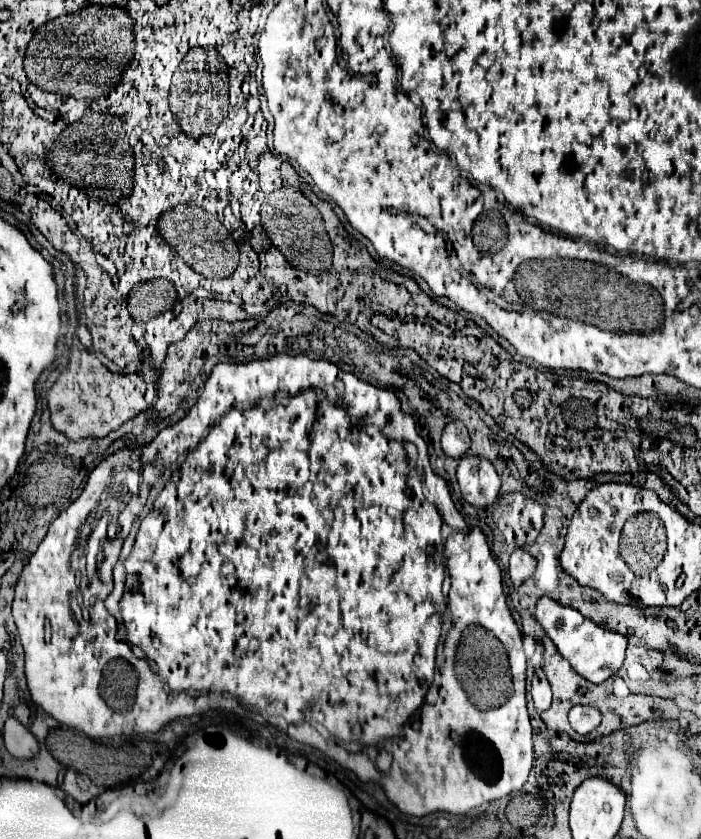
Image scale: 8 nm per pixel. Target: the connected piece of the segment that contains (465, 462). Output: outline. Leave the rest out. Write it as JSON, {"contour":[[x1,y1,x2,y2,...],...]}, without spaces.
{"contour":[[464,456,458,464,456,476,466,502,480,508,496,502,500,494,500,476,490,460,480,456]]}

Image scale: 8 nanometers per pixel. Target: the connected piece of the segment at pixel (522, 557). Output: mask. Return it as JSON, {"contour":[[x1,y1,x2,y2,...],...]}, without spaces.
{"contour":[[522,552,510,556,510,579,515,588,524,582,524,577,530,577,536,570,536,560,530,554]]}

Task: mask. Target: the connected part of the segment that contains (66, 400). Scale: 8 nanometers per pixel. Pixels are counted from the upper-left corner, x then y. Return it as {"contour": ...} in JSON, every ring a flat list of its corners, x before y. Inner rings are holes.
{"contour":[[74,340,70,348,68,364,64,366,58,380,46,394,48,410,50,410,50,424,74,442,82,438,90,438,90,436,92,438,108,436,120,424,124,424,126,420,134,418,136,414,148,408,144,400,144,392,148,384,140,376,144,374,142,362,134,360,130,372,134,374,112,372,92,352,88,352,78,340]]}

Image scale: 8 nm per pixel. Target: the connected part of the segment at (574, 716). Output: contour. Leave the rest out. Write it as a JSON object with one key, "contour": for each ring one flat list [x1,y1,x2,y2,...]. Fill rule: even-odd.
{"contour":[[578,704,570,710,570,724,578,734,590,734,600,726,602,714,596,706]]}

